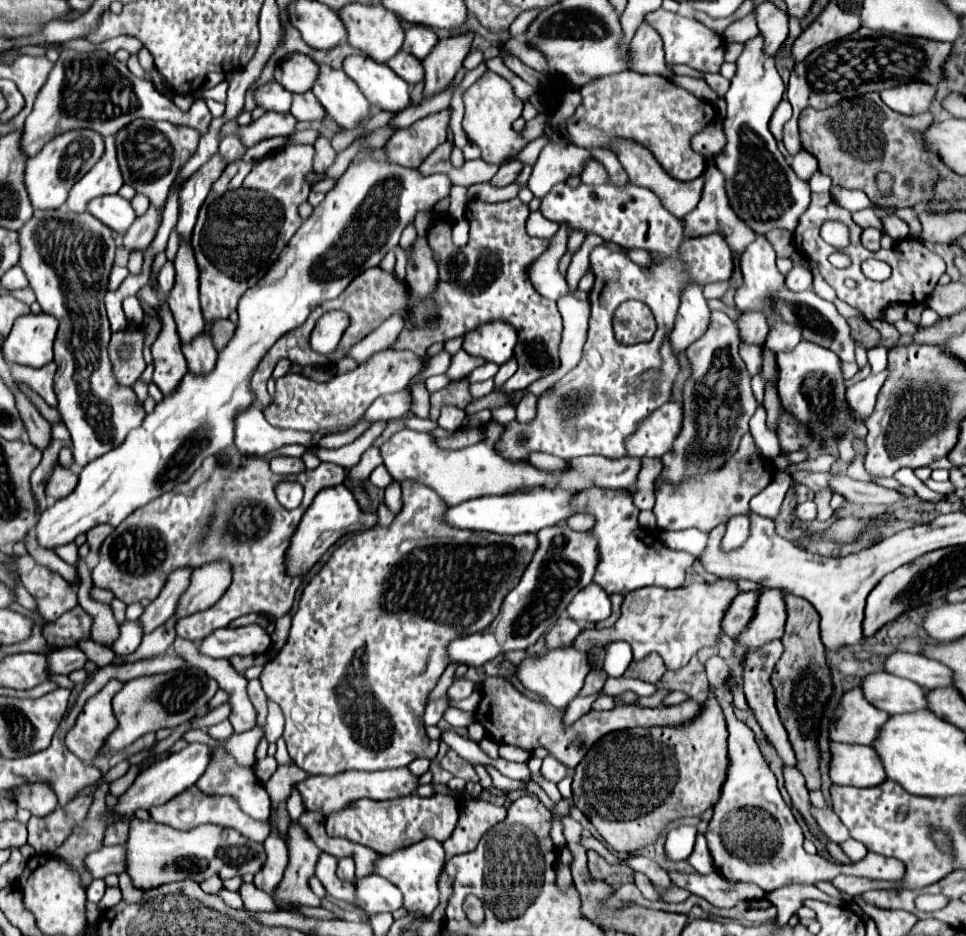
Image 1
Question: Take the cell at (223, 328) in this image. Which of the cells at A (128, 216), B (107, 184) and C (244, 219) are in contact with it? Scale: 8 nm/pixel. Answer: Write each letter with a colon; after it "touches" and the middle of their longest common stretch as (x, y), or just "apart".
A: apart
B: apart
C: touches (218, 317)

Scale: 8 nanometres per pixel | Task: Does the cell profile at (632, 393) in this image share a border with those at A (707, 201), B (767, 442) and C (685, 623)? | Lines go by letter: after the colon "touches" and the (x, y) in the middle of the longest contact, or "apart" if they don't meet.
A: touches (713, 232)
B: apart
C: apart

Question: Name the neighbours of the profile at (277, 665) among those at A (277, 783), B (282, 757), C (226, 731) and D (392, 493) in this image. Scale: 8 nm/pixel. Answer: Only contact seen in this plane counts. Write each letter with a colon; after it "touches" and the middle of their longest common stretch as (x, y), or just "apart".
A: touches (300, 768)
B: touches (287, 748)
C: apart
D: touches (401, 499)

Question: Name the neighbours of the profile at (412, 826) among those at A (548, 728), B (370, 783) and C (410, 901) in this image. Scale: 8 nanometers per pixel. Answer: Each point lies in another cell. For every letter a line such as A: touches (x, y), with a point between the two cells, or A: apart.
A: apart
B: touches (368, 798)
C: touches (412, 844)

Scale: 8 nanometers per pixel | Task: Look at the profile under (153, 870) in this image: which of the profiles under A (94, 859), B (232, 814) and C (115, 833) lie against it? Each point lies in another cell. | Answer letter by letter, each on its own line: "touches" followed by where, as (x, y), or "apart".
A: touches (124, 858)
B: touches (207, 823)
C: touches (127, 834)

